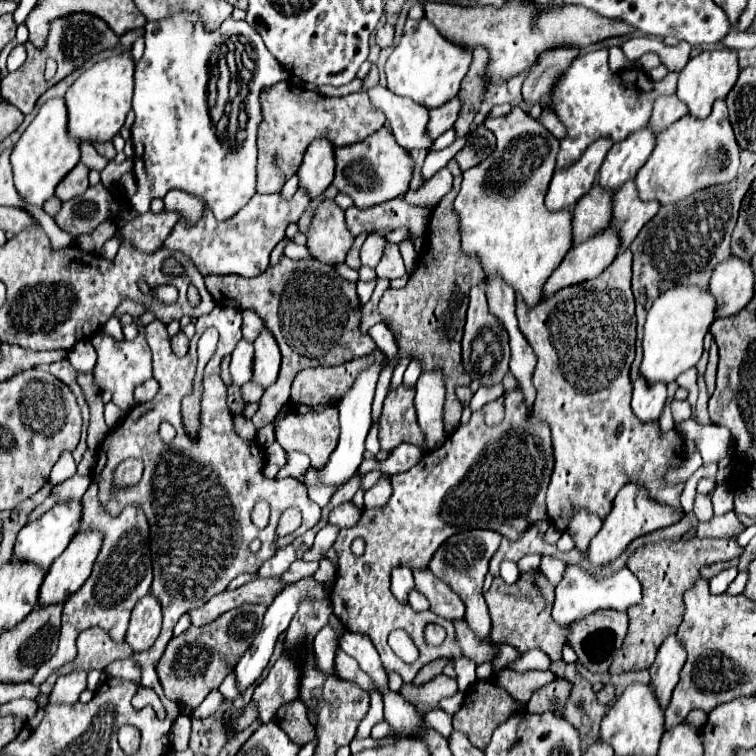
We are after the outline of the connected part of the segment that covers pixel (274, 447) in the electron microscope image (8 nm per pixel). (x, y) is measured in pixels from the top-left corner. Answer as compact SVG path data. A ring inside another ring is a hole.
M276 442L266 448L266 458L268 458L270 464L278 464L278 466L284 466L286 464L286 452Z

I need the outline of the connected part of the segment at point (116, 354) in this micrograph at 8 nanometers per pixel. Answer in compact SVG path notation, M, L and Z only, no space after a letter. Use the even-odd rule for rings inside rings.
M138 326L138 336L134 340L114 340L108 334L98 332L96 336L90 338L90 342L98 354L98 362L94 366L96 384L100 384L100 388L112 390L112 394L114 394L112 402L118 408L122 408L124 412L128 412L134 406L134 398L132 398L134 386L152 378L152 356L150 356L150 348L146 344L144 326Z

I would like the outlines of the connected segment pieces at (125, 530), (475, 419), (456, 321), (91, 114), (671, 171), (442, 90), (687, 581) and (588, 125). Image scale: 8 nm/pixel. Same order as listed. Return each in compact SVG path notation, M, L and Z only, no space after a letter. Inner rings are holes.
M92 482L92 486L88 488L88 492L82 498L82 506L84 506L84 510L82 510L80 532L84 532L88 528L98 528L100 532L104 532L102 552L98 554L98 560L94 564L90 578L64 604L58 652L32 678L32 684L36 684L36 686L40 686L58 666L64 666L66 662L74 660L76 638L82 630L98 626L114 642L122 642L134 604L150 592L150 584L152 584L150 526L148 526L148 520L146 520L142 508L126 506L118 516L110 516L110 512L106 512L106 508L98 502L98 482Z
M510 390L504 396L504 420L496 426L486 426L484 424L484 414L482 412L474 412L468 424L460 424L458 430L454 434L450 434L446 438L446 444L438 446L436 450L430 450L424 454L424 458L410 468L404 474L396 474L392 476L392 496L388 500L386 506L376 508L376 510L364 510L360 520L356 522L356 526L352 528L344 528L338 534L338 540L334 544L334 548L338 550L340 556L340 566L338 566L338 576L336 576L336 584L334 584L334 592L332 592L332 600L342 602L342 608L336 610L336 616L340 618L340 622L344 624L344 628L348 628L350 632L360 632L366 634L374 648L380 654L382 666L400 674L402 680L408 684L414 680L414 676L418 674L418 670L438 658L452 659L460 692L466 692L470 684L476 682L476 664L466 658L456 642L456 634L454 634L454 624L450 620L444 620L440 616L436 616L434 612L426 610L426 612L414 612L410 606L398 602L392 592L390 592L390 570L394 566L410 566L410 568L424 568L428 566L434 550L450 536L462 532L462 530L494 530L498 534L502 534L508 540L518 540L522 532L526 532L530 526L534 526L540 520L548 520L546 514L546 490L550 484L550 476L554 470L554 450L552 450L552 438L550 438L550 426L546 422L534 420L530 416L530 410L524 402L524 396L520 390ZM354 538L362 538L366 548L362 556L354 556L350 546ZM428 624L440 624L446 630L446 640L440 646L430 646L424 640L424 628ZM402 628L412 642L418 646L418 660L414 664L406 664L402 662L392 648L388 646L388 632Z
M450 160L446 166L454 176L452 190L438 202L434 208L432 220L428 224L428 248L420 256L420 262L410 276L404 288L389 288L384 292L378 304L388 328L398 334L398 354L400 358L412 354L422 360L424 372L442 368L446 376L446 408L444 408L444 426L454 430L460 422L462 404L454 394L456 386L470 384L470 376L462 366L462 330L466 320L468 292L472 286L484 282L484 272L476 256L468 256L460 248L460 216L452 208L456 194L460 192L462 172L456 160Z
M130 50L114 54L102 62L96 62L66 92L70 134L78 136L82 142L112 140L124 126L126 114L130 112L132 90L134 90L134 58Z
M716 100L708 118L698 120L686 114L682 116L682 120L658 134L654 152L636 174L638 194L642 196L642 200L672 204L672 200L682 200L700 188L732 180L738 172L738 156L740 148L728 122L728 108L724 100Z
M408 18L400 42L394 46L392 54L386 60L388 90L398 96L408 96L426 108L438 108L458 94L470 60L472 52L468 48L446 40L426 18Z
M690 538L678 542L650 542L638 548L626 562L628 570L640 580L642 584L642 600L636 606L630 606L628 612L628 634L622 644L622 654L610 664L610 674L630 672L630 670L644 670L656 658L656 652L670 632L676 632L682 616L684 616L684 592L692 588L694 580L698 578L698 568L706 564L714 564L718 560L734 560L740 558L742 548L734 538Z
M596 50L578 56L554 90L556 114L568 130L568 136L560 140L556 168L562 170L576 162L582 152L602 136L610 136L614 142L620 142L638 128L644 128L650 120L654 100L664 94L674 94L676 80L676 72L668 74L660 82L652 82L636 68L612 72L608 68L608 50Z

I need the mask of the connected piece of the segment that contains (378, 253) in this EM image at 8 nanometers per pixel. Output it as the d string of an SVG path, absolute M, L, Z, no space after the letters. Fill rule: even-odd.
M378 232L370 234L360 250L360 260L364 266L370 266L370 268L376 268L376 264L380 262L382 254L384 254L384 248L386 248L388 240L384 236L380 236Z

